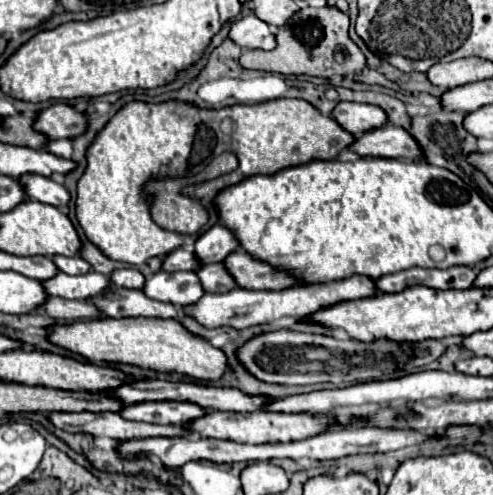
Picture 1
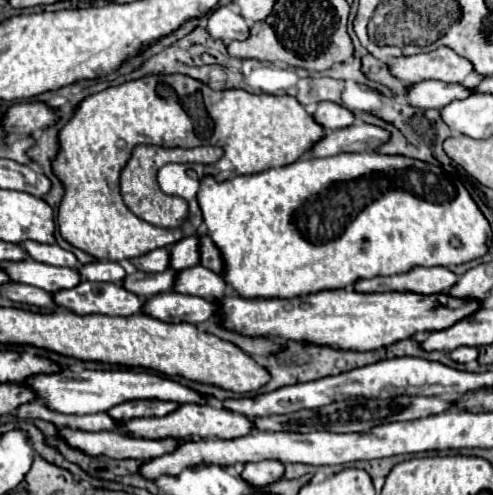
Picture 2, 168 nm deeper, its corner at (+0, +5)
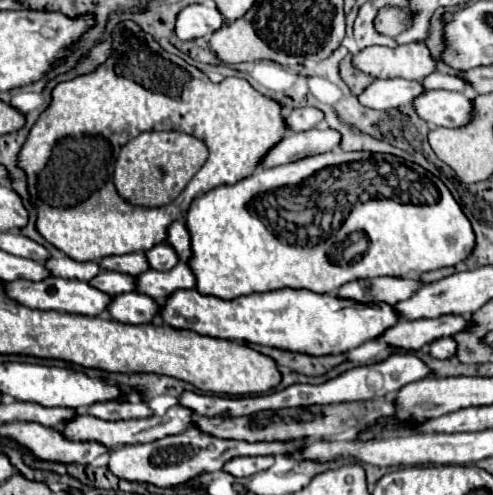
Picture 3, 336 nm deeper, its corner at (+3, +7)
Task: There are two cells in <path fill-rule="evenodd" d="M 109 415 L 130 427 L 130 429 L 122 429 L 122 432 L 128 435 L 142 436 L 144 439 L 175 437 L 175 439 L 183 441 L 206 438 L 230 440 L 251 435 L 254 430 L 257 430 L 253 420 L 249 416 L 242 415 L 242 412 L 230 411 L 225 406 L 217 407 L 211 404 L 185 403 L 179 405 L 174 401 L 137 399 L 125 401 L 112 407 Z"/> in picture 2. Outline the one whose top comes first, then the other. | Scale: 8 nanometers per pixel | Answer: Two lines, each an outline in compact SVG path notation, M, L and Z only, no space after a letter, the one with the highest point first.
M137 399L125 401L118 406L112 407L109 415L123 424L128 424L131 419L164 417L164 415L177 411L178 407L180 407L179 403L174 403L174 401Z
M185 403L178 407L177 411L164 415L164 417L144 417L131 419L127 427L122 432L142 436L144 439L165 439L175 437L175 439L197 440L206 438L236 439L253 434L257 427L249 416L242 415L242 412L230 411L225 406L212 406L211 404L201 405L198 403Z

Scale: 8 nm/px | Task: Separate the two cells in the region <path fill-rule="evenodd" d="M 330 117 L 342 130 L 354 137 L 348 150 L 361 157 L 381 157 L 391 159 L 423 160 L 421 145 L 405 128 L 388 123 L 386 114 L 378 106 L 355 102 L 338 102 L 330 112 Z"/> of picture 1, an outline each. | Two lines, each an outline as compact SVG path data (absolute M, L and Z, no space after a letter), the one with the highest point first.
M349 101L338 102L329 114L342 130L355 139L364 132L380 128L387 121L386 114L380 107Z
M382 124L380 128L364 132L354 139L348 150L361 157L423 160L421 145L405 128L395 124Z

